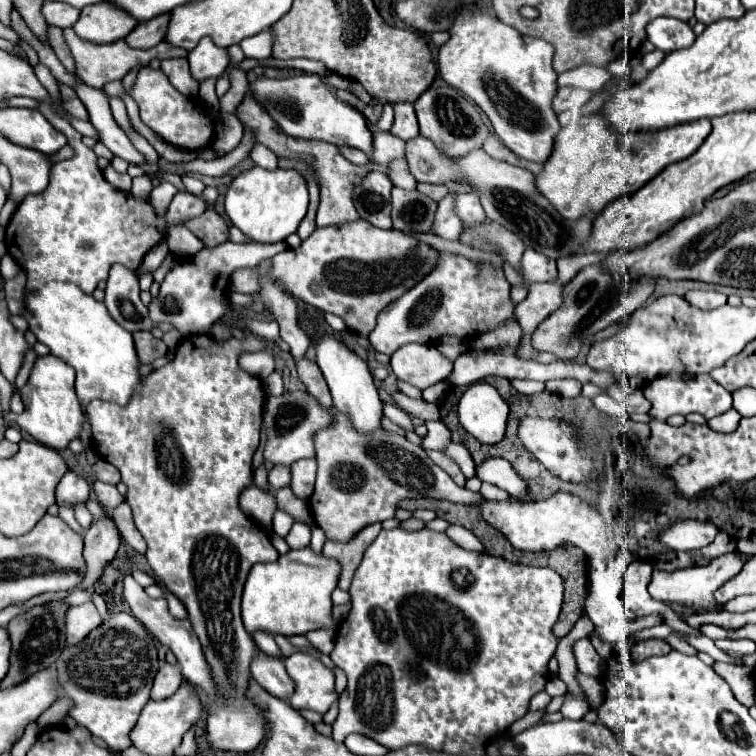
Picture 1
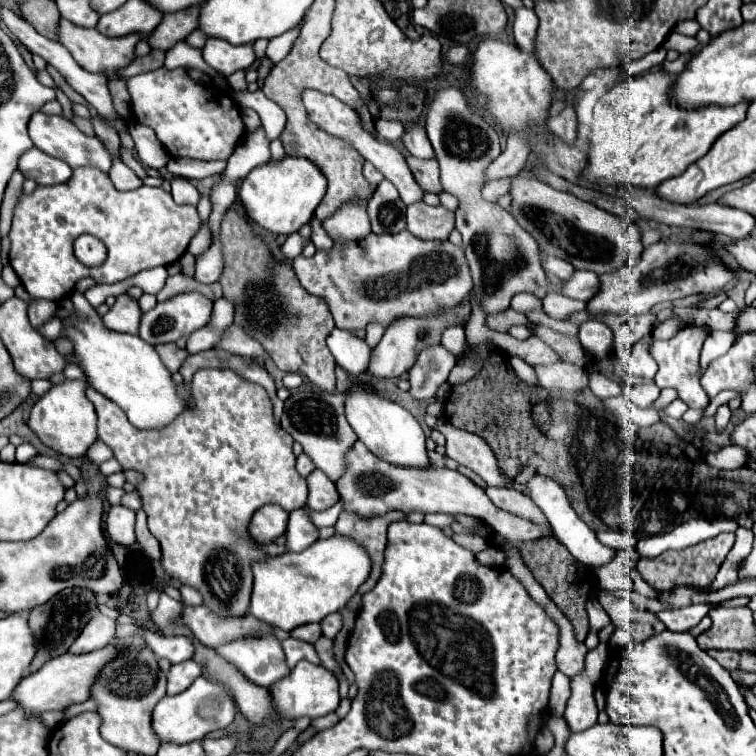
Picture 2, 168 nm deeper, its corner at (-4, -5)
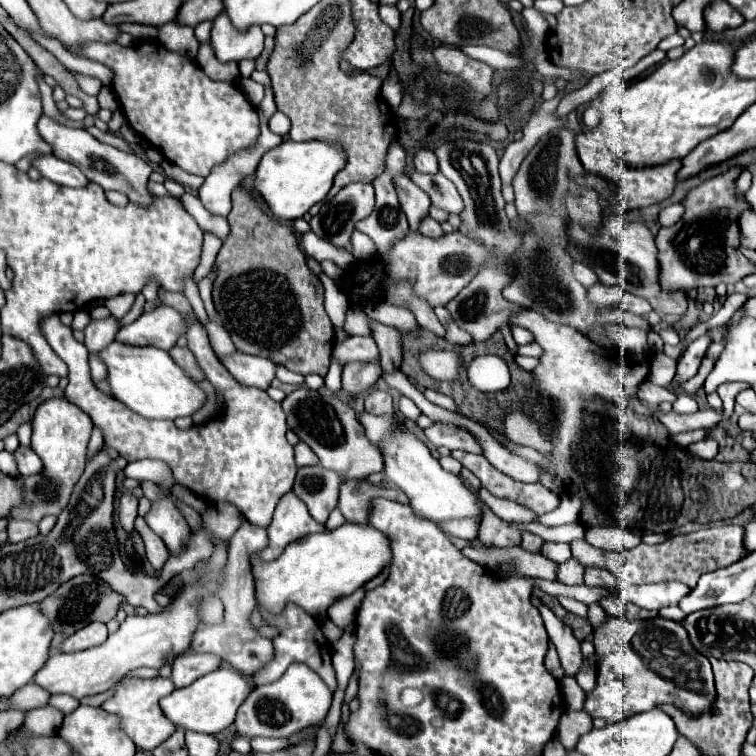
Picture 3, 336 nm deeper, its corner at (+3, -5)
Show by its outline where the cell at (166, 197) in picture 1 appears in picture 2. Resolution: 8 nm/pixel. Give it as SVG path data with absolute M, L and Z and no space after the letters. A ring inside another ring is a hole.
M173 177L171 179L171 187L173 187L171 193L173 193L175 203L181 203L181 205L197 205L199 203L201 193L187 179Z

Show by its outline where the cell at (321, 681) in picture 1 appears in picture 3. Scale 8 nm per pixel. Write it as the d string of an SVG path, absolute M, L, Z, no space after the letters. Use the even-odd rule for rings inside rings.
M292 663L278 681L254 687L252 693L248 695L248 699L240 705L240 711L234 721L236 733L240 737L232 739L232 749L242 755L250 753L248 739L256 737L256 735L290 737L306 727L312 727L320 721L324 721L330 705L332 705L332 691L318 677L318 673L312 671L304 663Z

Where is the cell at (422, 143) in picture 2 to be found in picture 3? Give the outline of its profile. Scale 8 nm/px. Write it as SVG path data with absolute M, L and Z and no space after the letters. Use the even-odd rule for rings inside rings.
M418 149L414 153L414 167L422 173L438 173L436 155L430 149Z

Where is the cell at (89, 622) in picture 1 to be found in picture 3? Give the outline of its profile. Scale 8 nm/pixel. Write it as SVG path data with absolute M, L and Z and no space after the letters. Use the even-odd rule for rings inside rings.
M90 623L88 627L76 631L74 635L70 635L64 643L62 643L62 651L64 653L72 653L72 651L84 651L90 647L96 647L100 643L104 643L108 637L108 629L104 623Z

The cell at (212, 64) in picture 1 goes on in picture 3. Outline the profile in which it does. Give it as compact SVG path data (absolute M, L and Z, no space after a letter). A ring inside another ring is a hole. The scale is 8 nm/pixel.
M220 13L214 19L210 45L220 63L230 63L230 61L238 63L242 59L256 59L262 53L262 43L264 35L260 27L250 27L246 33L240 33L230 25L224 13Z

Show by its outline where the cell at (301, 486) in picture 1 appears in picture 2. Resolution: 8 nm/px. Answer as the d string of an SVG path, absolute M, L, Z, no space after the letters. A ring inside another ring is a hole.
M315 469L307 477L307 485L309 485L309 499L307 499L309 509L325 511L339 501L339 493L337 493L335 483L331 479L327 479L327 475L323 471Z

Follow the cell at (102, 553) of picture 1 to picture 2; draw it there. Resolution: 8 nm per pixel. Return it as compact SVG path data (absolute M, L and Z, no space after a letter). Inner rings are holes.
M113 505L107 521L105 521L105 531L109 539L129 547L135 543L135 511L123 505Z

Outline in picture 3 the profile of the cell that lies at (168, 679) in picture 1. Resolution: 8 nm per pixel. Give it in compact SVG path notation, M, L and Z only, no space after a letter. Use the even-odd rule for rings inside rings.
M186 653L174 659L172 663L172 681L174 687L186 687L194 683L198 677L218 669L222 663L220 657L208 653Z

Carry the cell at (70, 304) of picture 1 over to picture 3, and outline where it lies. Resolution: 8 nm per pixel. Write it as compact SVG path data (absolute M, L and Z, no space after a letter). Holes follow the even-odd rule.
M112 341L100 351L100 361L106 363L108 385L112 395L130 411L146 419L176 419L192 415L204 403L204 393L196 383L170 359L170 355L156 347L132 347L128 343Z

